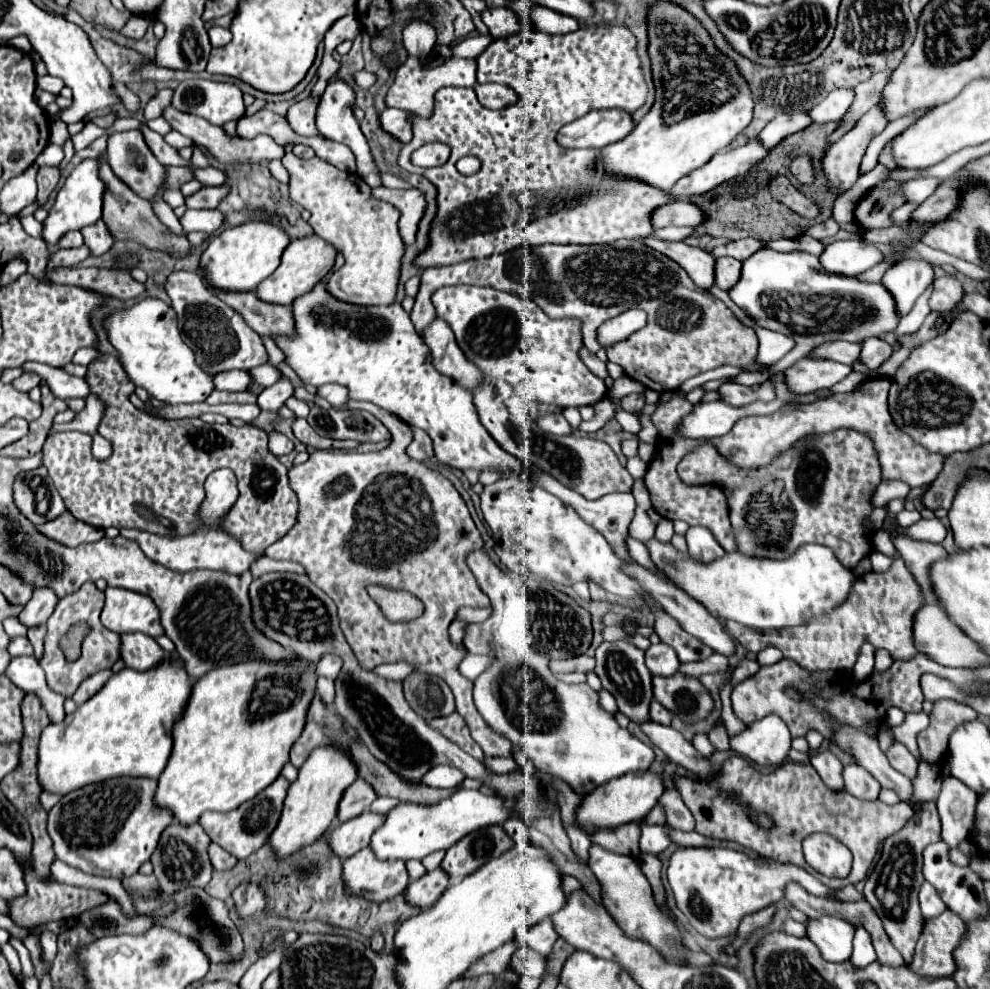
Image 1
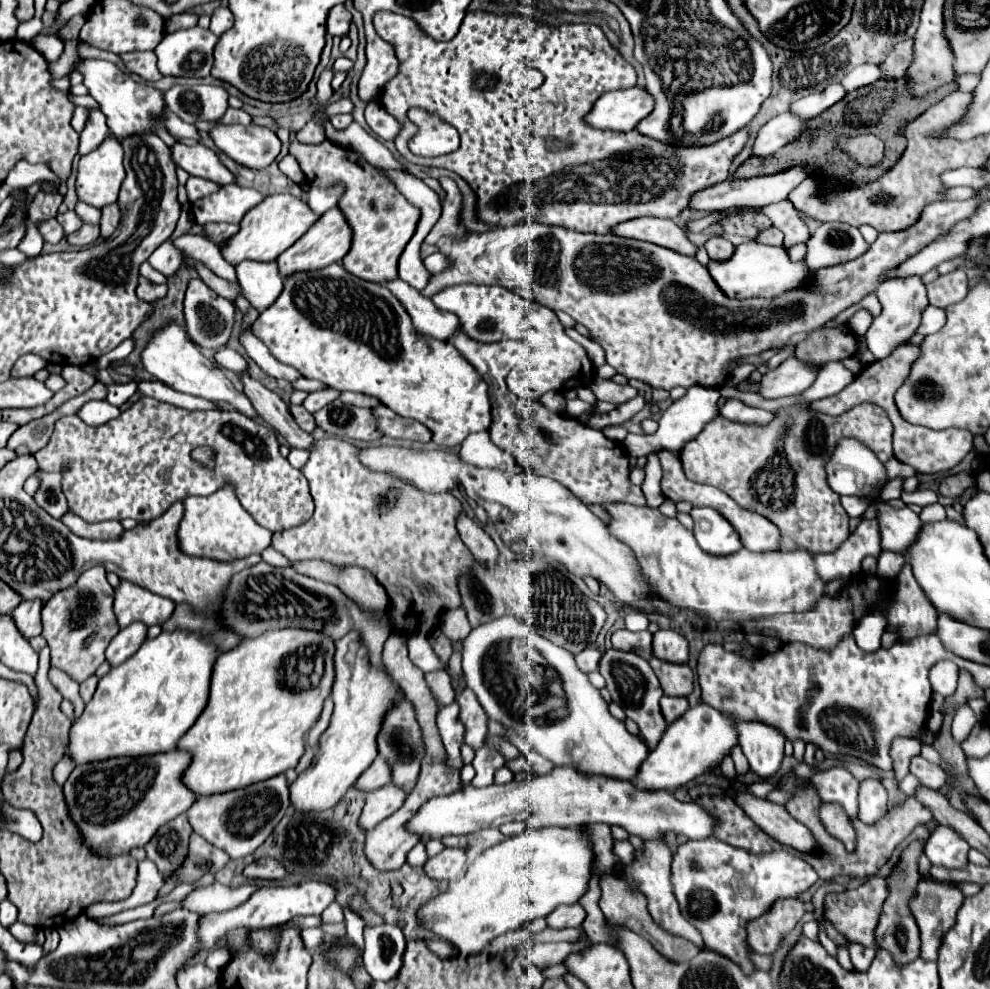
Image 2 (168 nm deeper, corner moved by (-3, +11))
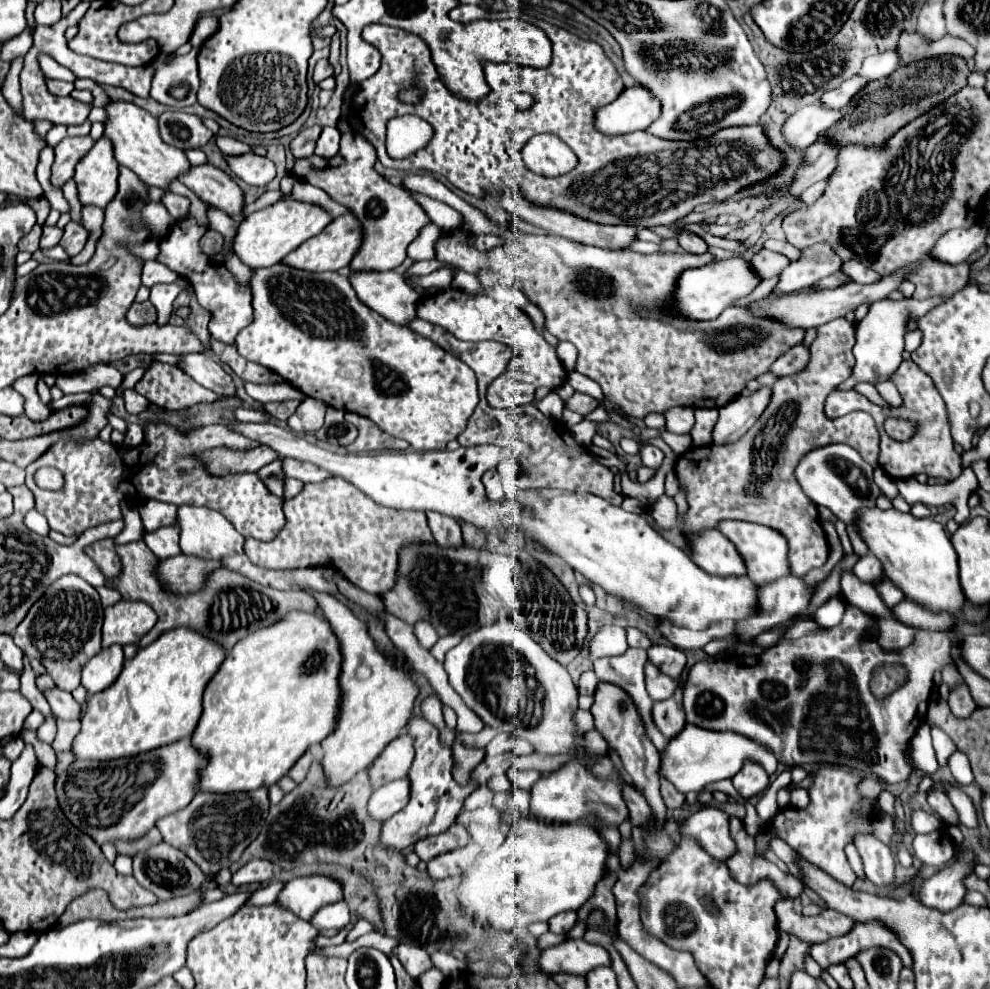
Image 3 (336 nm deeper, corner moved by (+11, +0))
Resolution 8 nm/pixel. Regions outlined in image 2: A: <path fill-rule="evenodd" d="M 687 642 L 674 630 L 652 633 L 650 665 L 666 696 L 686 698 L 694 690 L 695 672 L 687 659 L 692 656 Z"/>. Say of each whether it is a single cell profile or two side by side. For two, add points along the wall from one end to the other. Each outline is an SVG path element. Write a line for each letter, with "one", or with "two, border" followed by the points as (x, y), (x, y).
A: two, border (652, 657), (658, 657), (673, 663), (688, 663)

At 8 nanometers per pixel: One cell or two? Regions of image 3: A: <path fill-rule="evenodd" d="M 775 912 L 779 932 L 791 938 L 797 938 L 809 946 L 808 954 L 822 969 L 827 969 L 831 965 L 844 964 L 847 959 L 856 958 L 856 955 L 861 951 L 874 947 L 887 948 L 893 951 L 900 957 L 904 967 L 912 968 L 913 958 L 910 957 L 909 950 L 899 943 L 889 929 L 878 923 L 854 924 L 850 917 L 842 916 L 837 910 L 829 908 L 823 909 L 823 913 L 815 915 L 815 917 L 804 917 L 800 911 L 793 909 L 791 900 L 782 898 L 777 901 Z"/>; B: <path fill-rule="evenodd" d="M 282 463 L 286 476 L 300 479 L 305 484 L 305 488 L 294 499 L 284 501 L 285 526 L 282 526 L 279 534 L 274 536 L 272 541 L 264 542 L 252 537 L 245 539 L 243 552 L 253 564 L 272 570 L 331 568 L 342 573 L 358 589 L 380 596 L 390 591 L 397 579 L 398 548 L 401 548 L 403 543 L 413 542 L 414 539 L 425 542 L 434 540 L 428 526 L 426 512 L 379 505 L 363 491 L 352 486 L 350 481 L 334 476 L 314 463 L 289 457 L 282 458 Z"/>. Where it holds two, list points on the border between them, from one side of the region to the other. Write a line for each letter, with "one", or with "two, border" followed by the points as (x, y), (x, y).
A: two, border (854, 924), (841, 936), (834, 936), (809, 946)
B: two, border (334, 476), (319, 483), (307, 482), (305, 484)

